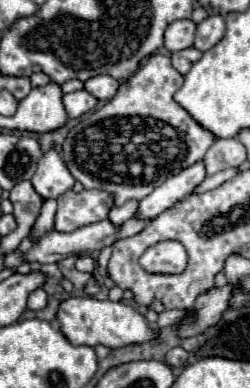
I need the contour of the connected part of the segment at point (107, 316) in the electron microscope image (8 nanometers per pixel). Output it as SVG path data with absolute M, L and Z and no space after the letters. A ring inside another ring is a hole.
M73 297L59 305L57 321L61 323L61 331L73 345L95 347L99 343L111 349L121 349L127 345L141 345L157 339L157 331L149 327L147 319L137 309L133 309L123 301L113 303L109 299L99 301L95 297Z

